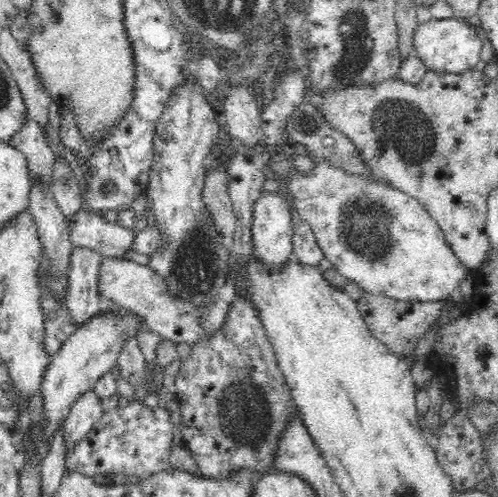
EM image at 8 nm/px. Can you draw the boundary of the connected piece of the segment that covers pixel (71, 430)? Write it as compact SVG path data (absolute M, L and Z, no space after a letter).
M93 390L81 394L77 398L67 419L63 422L63 434L65 441L65 454L68 454L67 448L74 447L78 442L82 442L82 438L86 438L90 434L90 430L94 428L94 423L103 416L103 403L98 399L98 395Z

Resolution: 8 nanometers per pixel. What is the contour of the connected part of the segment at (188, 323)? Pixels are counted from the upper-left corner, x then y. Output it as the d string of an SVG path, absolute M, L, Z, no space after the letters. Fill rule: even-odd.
M106 256L100 263L98 278L99 297L104 297L116 306L135 313L145 323L145 327L159 335L162 340L194 346L212 336L200 327L202 314L198 315L198 307L190 302L190 299L176 299L167 290L165 280L159 278L155 270L148 265Z

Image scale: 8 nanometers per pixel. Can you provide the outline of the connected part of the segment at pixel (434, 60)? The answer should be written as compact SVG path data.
M457 17L433 18L417 26L413 38L413 48L428 70L444 73L461 73L474 68L480 60L482 40L478 37L476 28L465 19L458 19Z

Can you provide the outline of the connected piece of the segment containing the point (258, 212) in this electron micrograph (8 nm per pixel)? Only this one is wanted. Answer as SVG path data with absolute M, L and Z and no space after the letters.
M262 193L262 196L256 200L253 212L253 258L261 260L265 266L280 270L286 262L294 258L293 256L293 236L296 222L291 203L287 196L280 193Z

